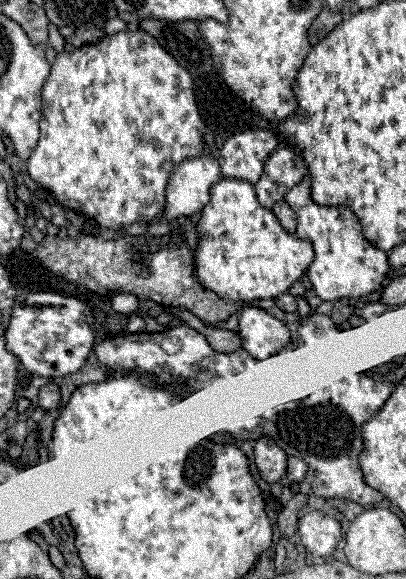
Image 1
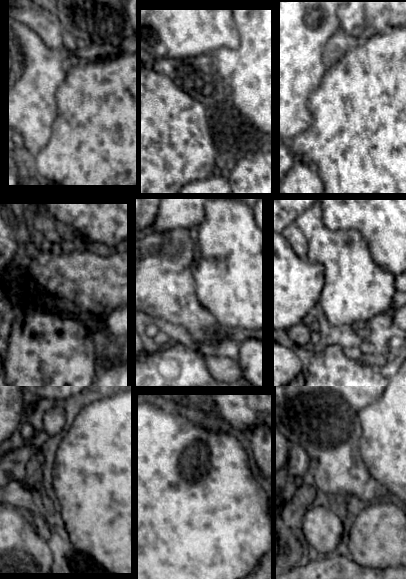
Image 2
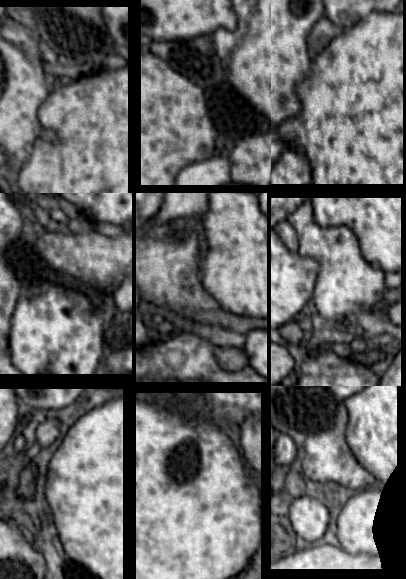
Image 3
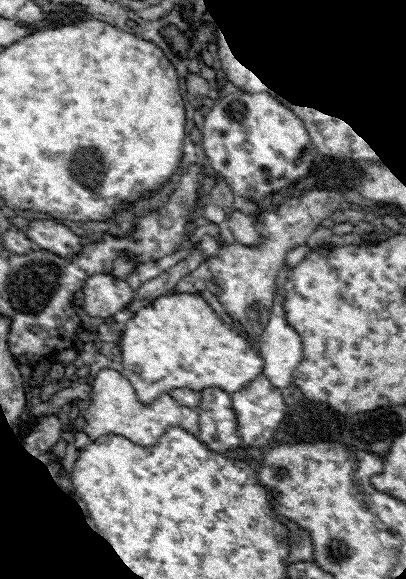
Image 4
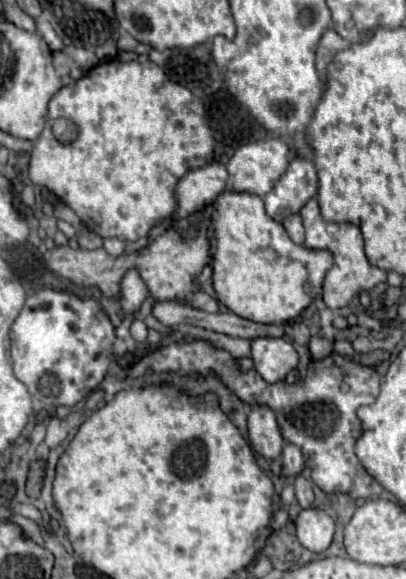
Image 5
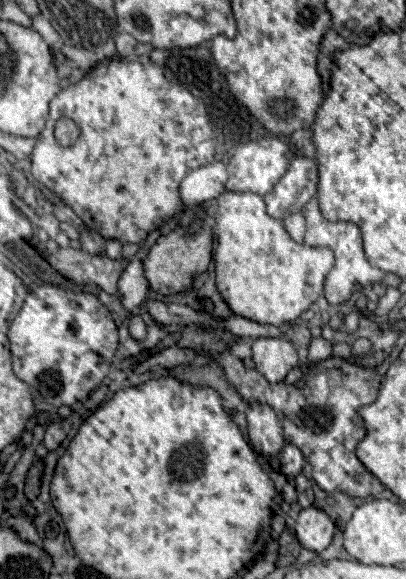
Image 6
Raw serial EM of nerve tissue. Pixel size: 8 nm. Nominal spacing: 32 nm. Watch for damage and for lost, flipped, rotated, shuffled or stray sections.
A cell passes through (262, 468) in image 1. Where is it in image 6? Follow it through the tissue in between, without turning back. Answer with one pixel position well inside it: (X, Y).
(265, 430)

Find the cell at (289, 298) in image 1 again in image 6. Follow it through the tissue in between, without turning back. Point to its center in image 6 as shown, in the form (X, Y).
(300, 335)

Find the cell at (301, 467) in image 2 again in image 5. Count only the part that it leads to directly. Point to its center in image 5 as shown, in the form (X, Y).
(293, 459)

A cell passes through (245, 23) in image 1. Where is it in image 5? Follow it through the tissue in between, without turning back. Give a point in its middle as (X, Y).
(280, 9)

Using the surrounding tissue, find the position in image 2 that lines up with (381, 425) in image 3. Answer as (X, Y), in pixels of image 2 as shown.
(394, 436)

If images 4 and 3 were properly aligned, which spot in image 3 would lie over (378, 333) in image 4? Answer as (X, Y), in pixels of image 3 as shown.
(109, 139)

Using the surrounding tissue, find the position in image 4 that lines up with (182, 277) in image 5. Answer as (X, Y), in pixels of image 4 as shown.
(226, 282)

